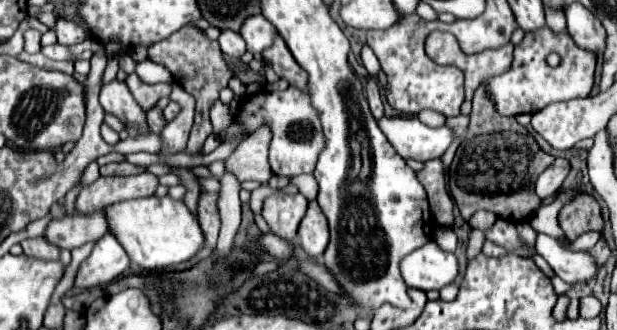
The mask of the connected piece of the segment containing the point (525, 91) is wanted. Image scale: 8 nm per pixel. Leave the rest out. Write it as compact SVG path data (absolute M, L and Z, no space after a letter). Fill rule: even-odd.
M543 26L541 30L527 32L525 38L515 46L515 58L509 72L487 78L483 80L483 84L485 84L485 92L495 104L495 110L501 116L533 114L551 102L589 96L593 88L595 62L597 62L595 54L591 50L577 48L573 38L569 38L567 30L553 32L549 26ZM551 52L557 52L561 56L561 64L557 68L551 68L547 64L547 56Z

